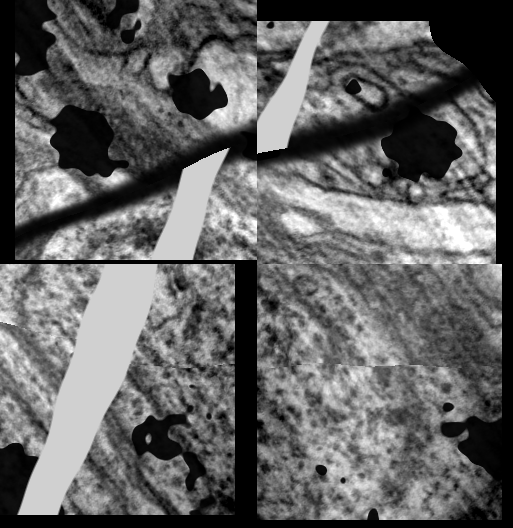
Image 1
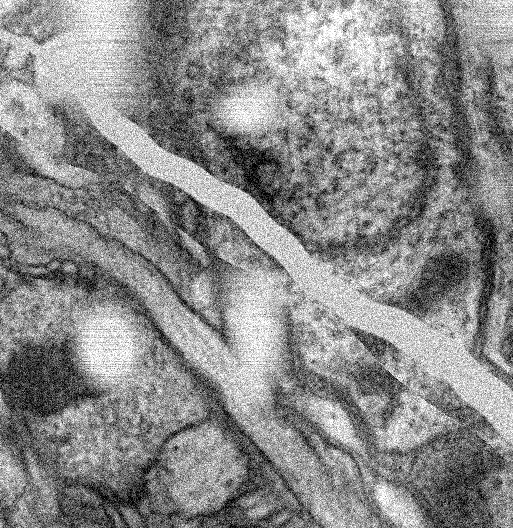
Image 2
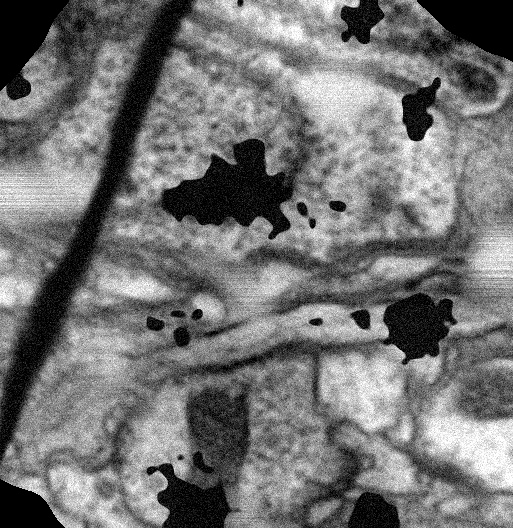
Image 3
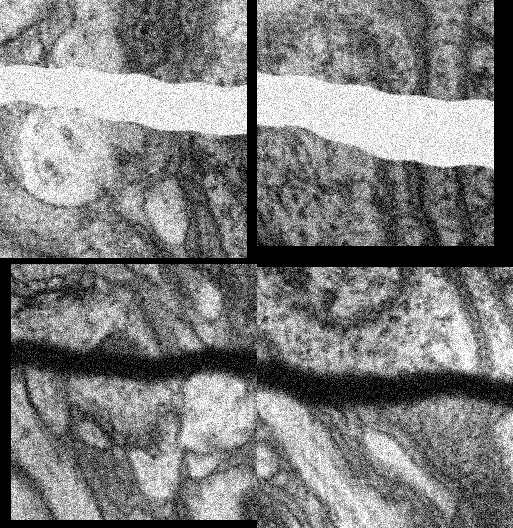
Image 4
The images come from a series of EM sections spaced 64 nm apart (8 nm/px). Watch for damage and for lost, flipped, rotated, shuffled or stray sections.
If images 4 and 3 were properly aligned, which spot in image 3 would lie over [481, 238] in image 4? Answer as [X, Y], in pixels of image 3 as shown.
[311, 12]

